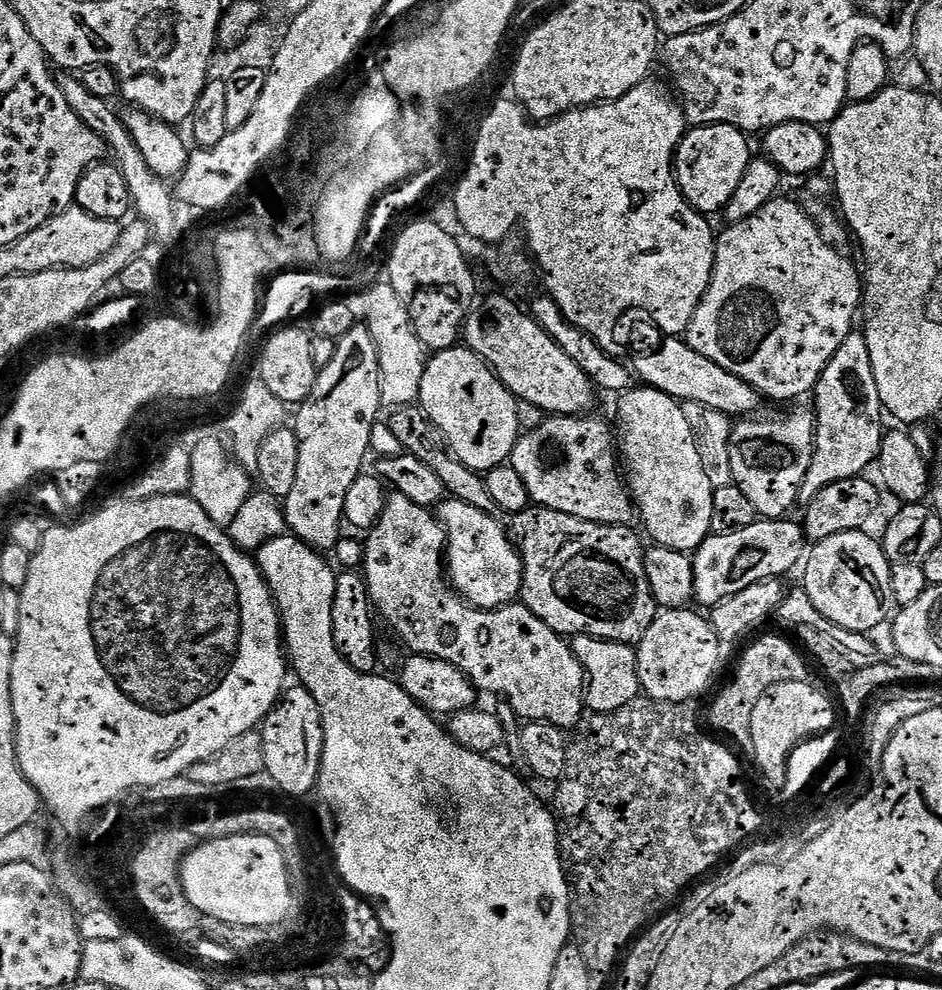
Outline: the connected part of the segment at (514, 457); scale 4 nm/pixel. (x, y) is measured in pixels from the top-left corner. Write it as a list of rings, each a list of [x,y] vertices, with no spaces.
[[[585,414],[583,416],[553,416],[549,415],[547,420],[542,422],[540,428],[533,432],[524,432],[520,439],[516,441],[514,450],[510,457],[510,463],[514,470],[518,470],[518,475],[522,478],[522,482],[526,482],[526,490],[528,491],[528,499],[533,505],[541,508],[549,508],[550,510],[558,510],[562,514],[570,514],[574,518],[582,518],[589,520],[595,524],[614,524],[617,526],[631,525],[634,520],[634,501],[628,491],[625,477],[622,475],[622,464],[618,459],[618,440],[614,435],[614,428],[611,423],[607,424],[604,420],[595,420],[595,415]]]

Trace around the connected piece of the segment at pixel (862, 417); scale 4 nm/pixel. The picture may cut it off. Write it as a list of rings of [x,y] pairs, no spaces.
[[[862,336],[848,337],[839,347],[836,355],[822,370],[820,381],[816,383],[814,397],[816,396],[816,453],[812,459],[810,470],[806,470],[806,478],[800,487],[800,500],[809,502],[822,490],[838,481],[846,481],[852,477],[861,476],[866,468],[872,467],[879,461],[881,444],[884,441],[885,429],[882,426],[884,419],[881,394],[878,392],[877,382],[874,379],[873,363],[870,362],[869,344]]]

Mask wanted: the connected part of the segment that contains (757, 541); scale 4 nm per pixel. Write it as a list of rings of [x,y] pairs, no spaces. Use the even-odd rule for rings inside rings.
[[[760,518],[754,526],[746,526],[746,530],[734,530],[725,536],[709,534],[692,556],[695,603],[705,604],[705,609],[711,610],[723,600],[746,590],[746,586],[754,586],[754,582],[784,578],[796,563],[801,563],[804,544],[804,529],[792,518]]]

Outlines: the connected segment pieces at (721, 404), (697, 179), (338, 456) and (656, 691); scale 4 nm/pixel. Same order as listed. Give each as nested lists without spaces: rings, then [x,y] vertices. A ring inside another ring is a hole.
[[[668,338],[655,350],[635,357],[634,372],[641,385],[657,388],[662,394],[681,402],[698,402],[710,410],[718,410],[733,418],[752,418],[762,403],[762,397],[738,374],[730,374],[730,370],[722,370],[718,362],[710,362],[698,350],[694,350],[680,338]]]
[[[706,124],[685,131],[674,161],[676,185],[697,212],[725,211],[754,159],[748,140],[745,133],[729,124]]]
[[[357,326],[351,328],[341,340],[335,341],[334,348],[336,348],[336,353],[329,358],[328,365],[326,365],[325,368],[323,365],[323,367],[319,369],[316,377],[316,385],[310,394],[310,398],[306,398],[304,403],[299,405],[297,412],[300,413],[296,416],[296,424],[294,423],[294,431],[298,438],[298,478],[294,481],[294,490],[290,490],[290,494],[283,497],[282,500],[284,518],[291,535],[301,540],[302,543],[310,545],[311,548],[316,549],[316,551],[321,554],[331,553],[333,549],[335,549],[336,543],[342,538],[340,524],[343,525],[345,523],[344,507],[346,506],[346,494],[350,491],[350,486],[354,486],[356,479],[365,471],[364,459],[370,456],[371,430],[378,421],[378,417],[381,415],[379,412],[382,412],[378,350],[375,349],[374,338],[371,337],[367,327]]]
[[[691,607],[687,608],[665,608],[657,611],[654,622],[650,626],[650,630],[646,630],[646,634],[640,640],[638,647],[636,648],[636,669],[638,670],[638,678],[640,679],[640,686],[643,695],[650,700],[665,700],[666,702],[674,702],[675,704],[686,704],[695,701],[695,696],[700,696],[712,683],[716,680],[716,675],[720,672],[720,651],[722,651],[722,645],[718,634],[712,628],[711,619],[707,615],[699,616],[698,613],[692,612]]]

